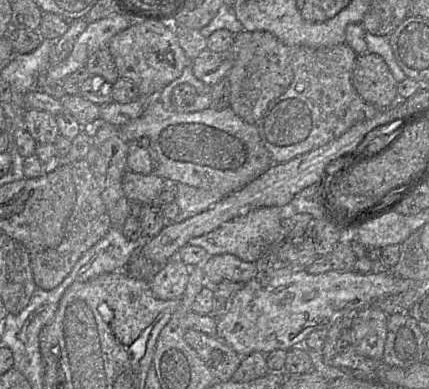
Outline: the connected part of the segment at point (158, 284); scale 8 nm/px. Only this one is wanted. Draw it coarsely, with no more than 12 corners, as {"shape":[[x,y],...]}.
{"shape":[[173,257],[150,281],[155,298],[182,297],[190,267]]}

